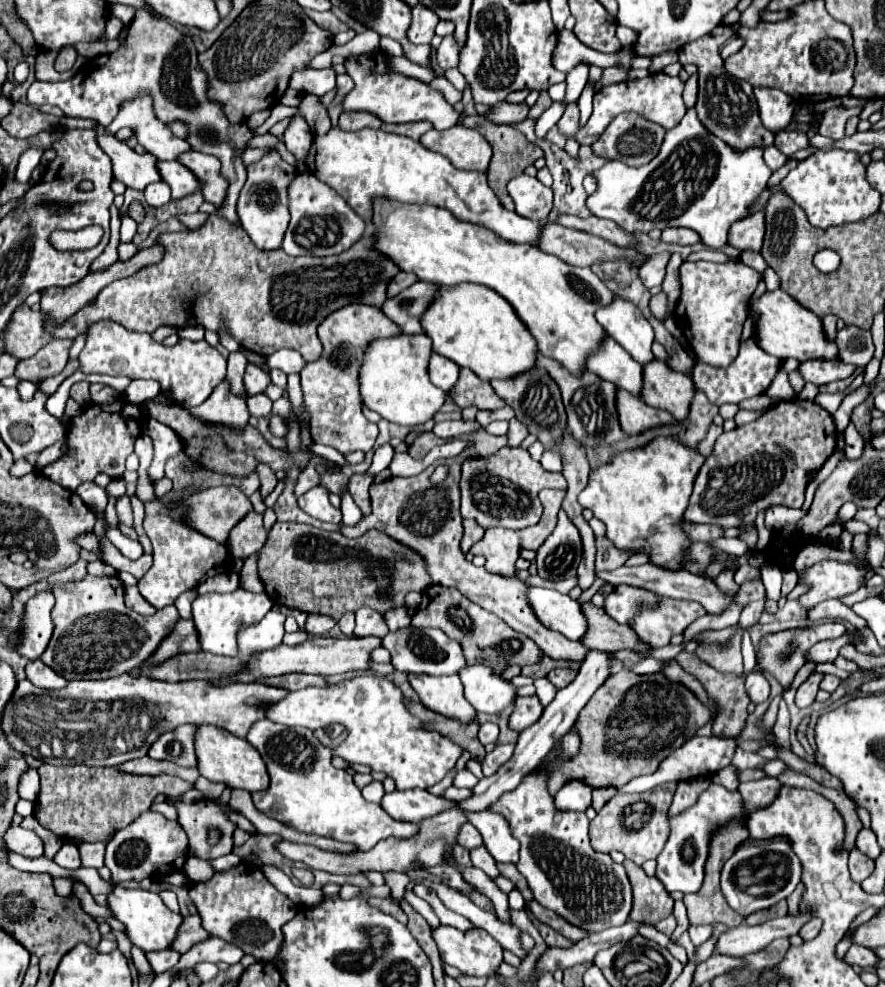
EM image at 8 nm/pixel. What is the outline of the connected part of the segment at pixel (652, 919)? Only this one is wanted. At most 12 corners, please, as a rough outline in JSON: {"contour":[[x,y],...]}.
{"contour":[[623,861],[633,885],[629,919],[655,925],[673,913],[657,877]]}

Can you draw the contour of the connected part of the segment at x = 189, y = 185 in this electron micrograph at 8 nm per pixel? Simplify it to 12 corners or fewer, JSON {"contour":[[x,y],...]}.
{"contour":[[157,161],[173,199],[199,189],[195,175],[175,161]]}

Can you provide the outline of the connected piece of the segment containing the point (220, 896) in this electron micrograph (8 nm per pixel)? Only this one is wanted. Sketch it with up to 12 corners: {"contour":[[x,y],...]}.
{"contour":[[245,861],[189,889],[207,933],[275,957],[297,905]]}

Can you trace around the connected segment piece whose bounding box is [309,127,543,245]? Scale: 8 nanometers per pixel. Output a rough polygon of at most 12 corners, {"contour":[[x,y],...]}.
{"contour":[[381,129],[313,137],[309,169],[363,221],[371,199],[445,207],[507,241],[543,223],[485,173]]}

